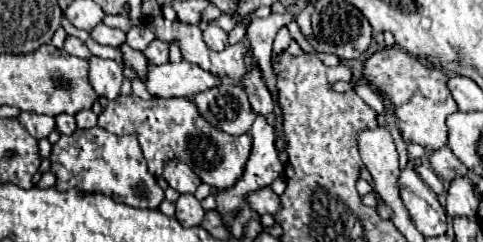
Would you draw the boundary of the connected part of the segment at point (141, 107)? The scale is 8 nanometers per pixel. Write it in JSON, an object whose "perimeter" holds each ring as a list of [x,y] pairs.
{"perimeter":[[[120,96],[114,102],[106,98],[98,100],[106,106],[106,110],[98,116],[98,126],[106,128],[116,136],[134,134],[148,162],[148,170],[154,176],[162,174],[164,162],[178,158],[180,162],[188,164],[200,176],[202,182],[218,190],[228,190],[230,186],[234,186],[234,182],[238,182],[238,178],[242,178],[246,156],[250,156],[252,146],[250,134],[228,136],[220,130],[212,130],[208,122],[198,114],[192,100],[186,98],[142,100],[138,96]]]}

